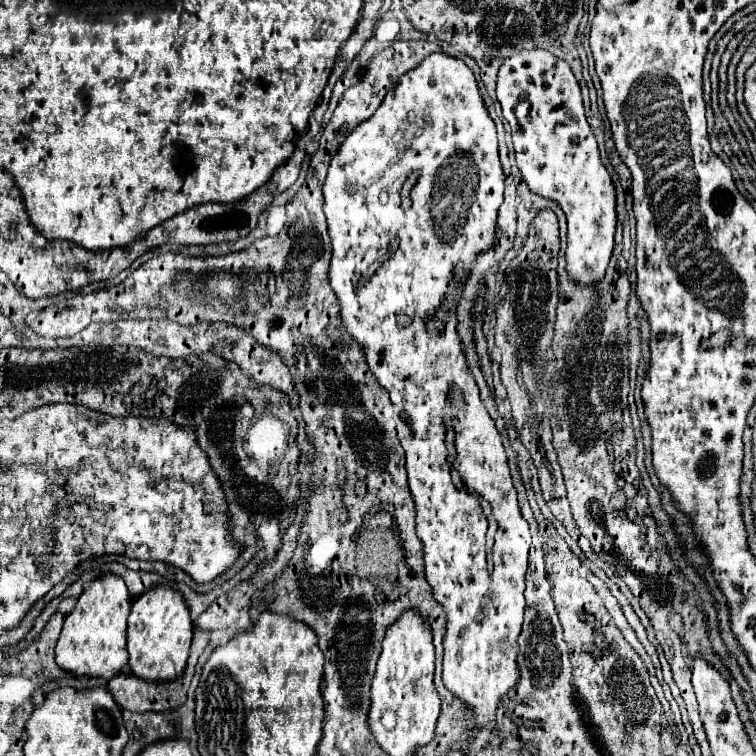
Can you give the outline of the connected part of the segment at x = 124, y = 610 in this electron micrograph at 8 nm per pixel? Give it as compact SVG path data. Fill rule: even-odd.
M103 575L95 579L77 599L75 609L65 617L61 637L55 649L55 661L61 669L87 675L87 677L103 677L111 679L115 673L123 669L127 663L127 617L131 607L131 595L127 591L125 581L115 575Z

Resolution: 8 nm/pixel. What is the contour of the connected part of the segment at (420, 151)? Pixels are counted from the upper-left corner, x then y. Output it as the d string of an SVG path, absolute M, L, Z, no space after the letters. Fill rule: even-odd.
M431 53L429 57L425 57L415 69L407 71L405 75L401 75L399 83L395 85L395 89L391 89L387 93L387 97L383 99L383 103L379 105L379 109L375 111L375 115L363 123L359 123L353 133L345 139L345 143L341 145L339 153L333 157L331 165L329 165L329 173L327 173L327 181L323 187L323 195L325 195L325 217L327 217L327 231L331 237L331 265L329 265L329 285L339 301L339 317L343 323L345 333L351 337L353 343L357 343L367 359L367 367L371 367L373 377L379 381L379 385L383 385L383 389L387 389L391 403L395 407L395 421L397 421L397 437L401 447L405 449L407 455L407 476L408 487L413 493L415 499L415 507L417 507L417 535L423 541L425 547L425 575L429 585L433 587L433 595L435 599L443 605L445 613L447 613L447 635L445 635L445 655L443 655L443 679L445 679L445 687L467 705L467 709L471 707L473 711L473 727L467 729L467 735L473 737L475 733L483 731L489 727L489 731L495 727L495 713L497 713L497 705L503 697L507 697L511 691L517 689L519 683L519 667L517 667L517 653L519 653L519 645L517 645L517 637L521 633L521 625L523 625L525 612L525 573L528 570L528 555L529 545L531 545L531 533L529 533L529 525L527 521L521 517L519 505L517 505L517 491L511 483L511 475L509 475L509 467L507 467L507 457L501 445L501 435L495 429L493 419L487 415L483 401L479 399L479 389L473 381L473 377L469 375L467 363L465 363L465 355L461 349L461 343L457 339L455 333L455 319L451 317L451 307L443 301L449 297L449 293L455 295L455 287L459 283L459 279L463 275L467 275L473 259L477 253L489 249L493 245L493 237L495 237L495 219L497 219L497 209L503 203L503 169L499 163L499 153L497 153L497 133L495 133L495 123L489 117L489 111L481 99L477 81L473 71L461 61L455 59L451 55L445 53ZM403 185L415 185L411 191L412 204L410 208L403 209L401 205L401 187ZM399 239L398 248L394 255L389 257L389 249L391 243ZM373 267L380 267L376 273L369 273ZM445 417L451 417L453 421L453 429L457 433L457 457L453 461L455 469L459 471L459 479L463 487L457 487L453 483L451 477L451 463L449 463L449 451L447 451L447 443L445 443Z

